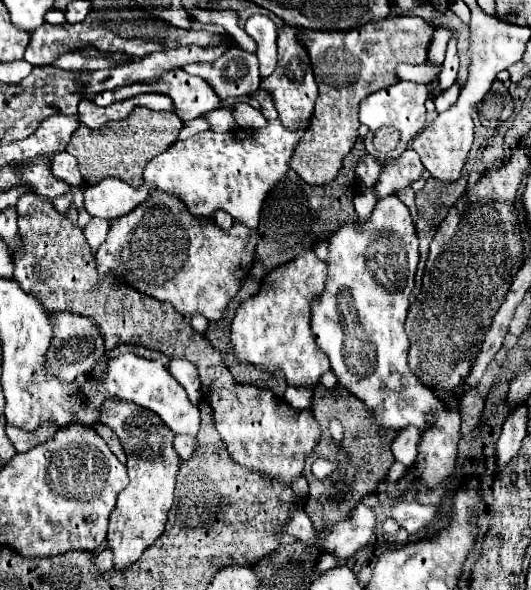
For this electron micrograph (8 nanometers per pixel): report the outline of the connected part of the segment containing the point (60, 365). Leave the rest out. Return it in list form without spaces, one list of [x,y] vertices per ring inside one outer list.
[[[50,313],[50,319],[52,319],[52,327],[54,327],[54,337],[48,347],[44,369],[50,371],[50,375],[56,375],[58,379],[70,383],[72,379],[76,379],[76,375],[80,371],[90,371],[90,367],[96,363],[96,359],[106,355],[104,341],[100,337],[100,331],[98,331],[94,319],[90,319],[90,317],[82,317],[82,315],[74,315],[74,313]]]

